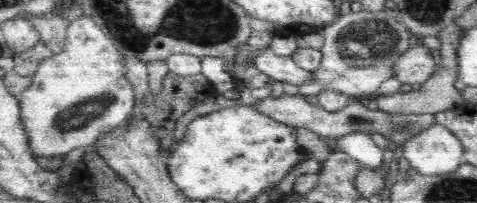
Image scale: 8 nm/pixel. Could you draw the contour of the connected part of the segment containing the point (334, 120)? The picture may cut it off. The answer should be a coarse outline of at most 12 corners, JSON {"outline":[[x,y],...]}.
{"outline":[[305,96],[266,97],[262,114],[320,136],[352,131],[403,145],[435,123],[434,114],[388,114],[351,97],[336,112]]}

